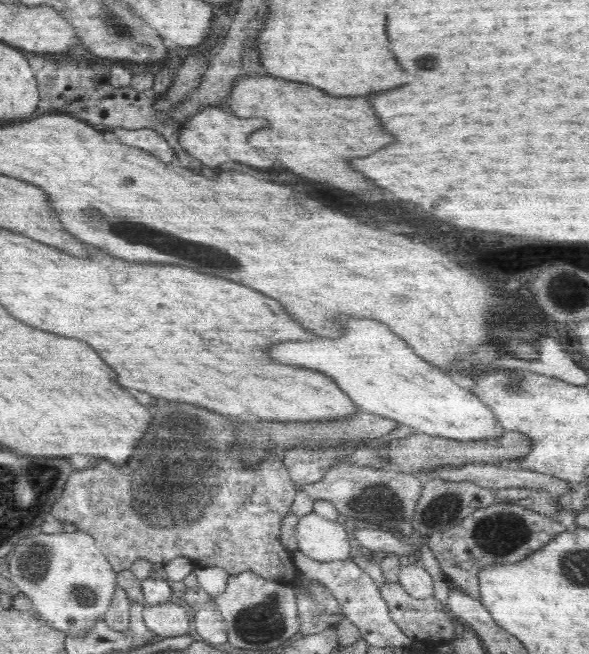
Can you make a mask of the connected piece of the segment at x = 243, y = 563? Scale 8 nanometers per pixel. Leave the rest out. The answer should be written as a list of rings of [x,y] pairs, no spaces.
[[[170,402],[170,406],[166,404],[164,410],[158,410],[158,418],[154,418],[154,426],[150,426],[150,430],[142,436],[142,440],[136,444],[136,450],[130,458],[130,462],[126,462],[126,466],[114,466],[112,462],[106,462],[106,460],[100,460],[96,462],[92,468],[84,468],[82,472],[74,472],[60,498],[54,503],[51,508],[51,514],[58,521],[66,524],[73,524],[80,530],[90,536],[93,536],[95,540],[100,543],[102,554],[109,559],[109,563],[116,572],[121,570],[130,570],[131,564],[138,559],[146,559],[151,563],[170,562],[173,558],[180,556],[187,556],[191,558],[195,565],[200,568],[206,567],[220,567],[223,568],[229,575],[237,575],[244,571],[252,571],[258,576],[270,579],[271,581],[278,581],[279,583],[296,582],[300,578],[301,574],[297,569],[297,566],[293,563],[291,552],[289,552],[280,540],[281,525],[291,512],[291,506],[297,493],[299,484],[292,481],[282,457],[276,457],[273,455],[268,460],[264,460],[264,463],[260,463],[255,469],[250,469],[246,465],[242,465],[239,462],[240,447],[234,447],[236,450],[232,452],[234,458],[230,458],[232,454],[226,454],[226,446],[230,446],[234,439],[234,430],[238,428],[240,424],[232,422],[232,418],[224,418],[212,410],[206,410],[202,406],[194,406],[194,404],[186,404],[182,402],[178,406],[178,402]]]

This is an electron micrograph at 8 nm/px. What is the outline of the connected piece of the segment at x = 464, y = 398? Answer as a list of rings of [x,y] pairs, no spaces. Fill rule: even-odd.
[[[340,318],[340,326],[344,326],[344,330],[346,330],[344,336],[340,336],[340,338],[314,338],[314,340],[306,340],[306,342],[278,342],[278,346],[272,346],[272,348],[270,348],[270,358],[274,358],[274,360],[280,362],[280,364],[312,368],[312,370],[318,370],[318,372],[328,374],[330,378],[334,378],[334,382],[340,386],[340,390],[344,390],[344,392],[352,398],[352,402],[358,406],[361,413],[372,412],[373,414],[394,420],[398,422],[398,424],[413,428],[414,432],[424,433],[432,437],[446,438],[447,440],[458,440],[459,442],[478,442],[478,440],[494,440],[493,438],[501,437],[500,434],[498,434],[498,430],[502,432],[502,428],[496,428],[496,426],[498,426],[498,420],[496,420],[494,412],[492,412],[484,402],[480,402],[480,400],[478,400],[474,394],[470,394],[468,390],[460,388],[460,386],[450,378],[451,375],[448,374],[448,372],[443,371],[440,367],[434,366],[432,363],[425,361],[421,356],[418,356],[410,345],[406,344],[401,338],[398,338],[396,334],[392,334],[388,326],[382,326],[382,324],[378,324],[378,322],[374,322],[374,320],[366,320],[366,318],[360,318],[360,320],[356,320],[356,318]]]

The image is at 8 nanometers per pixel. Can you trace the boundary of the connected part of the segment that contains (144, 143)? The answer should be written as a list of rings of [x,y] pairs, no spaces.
[[[113,128],[111,134],[113,140],[129,147],[145,150],[168,164],[179,156],[159,130]]]

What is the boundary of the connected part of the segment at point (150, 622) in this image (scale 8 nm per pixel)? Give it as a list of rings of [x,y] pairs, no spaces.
[[[175,598],[162,604],[148,605],[143,610],[143,619],[150,631],[165,637],[188,634],[190,612],[175,602]]]

